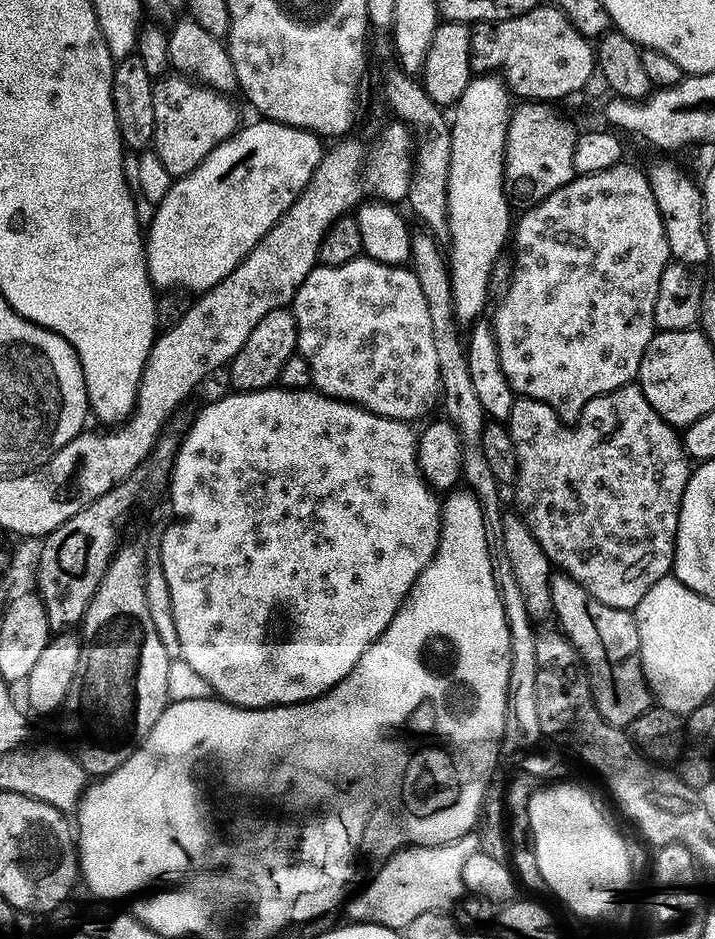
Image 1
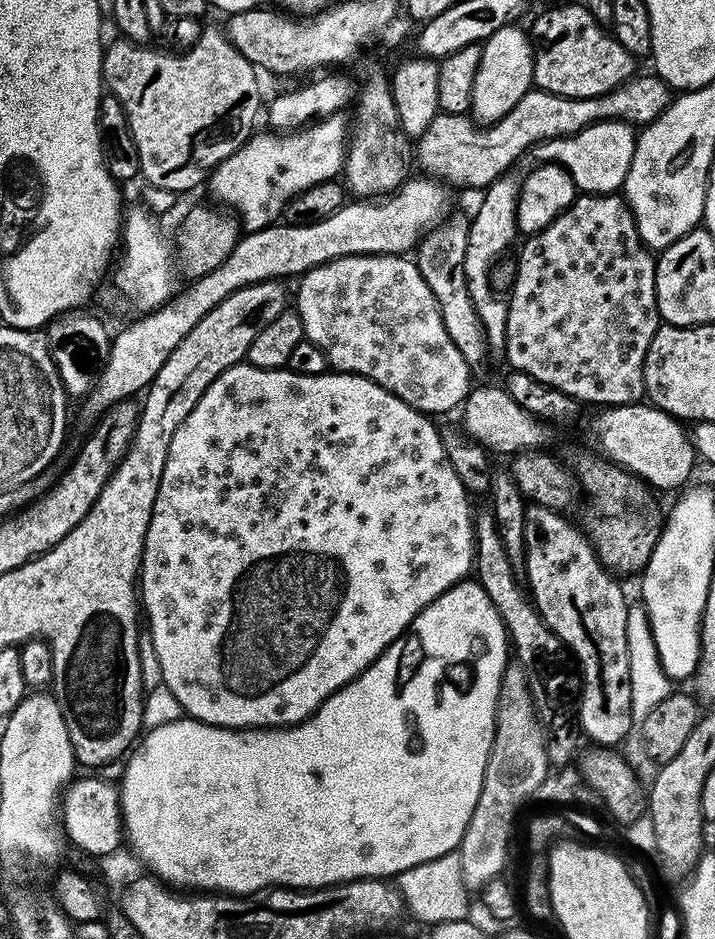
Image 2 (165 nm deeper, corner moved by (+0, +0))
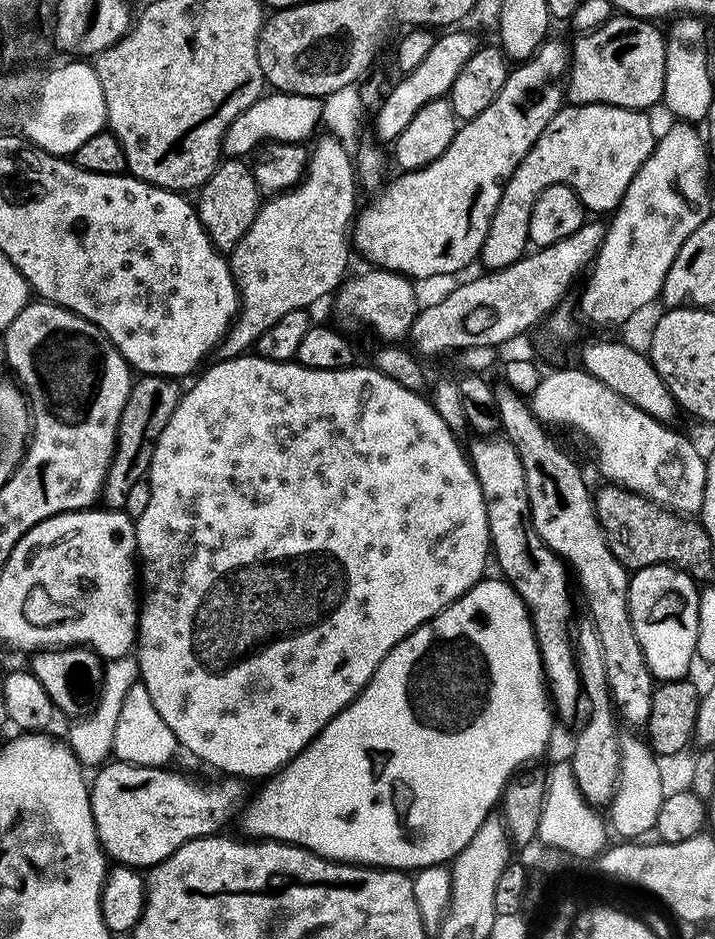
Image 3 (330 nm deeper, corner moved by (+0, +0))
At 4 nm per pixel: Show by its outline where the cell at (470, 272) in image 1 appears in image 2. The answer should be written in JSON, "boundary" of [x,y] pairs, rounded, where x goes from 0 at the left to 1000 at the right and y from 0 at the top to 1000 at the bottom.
{"boundary":[[[710,26],[705,30],[691,32],[691,36],[685,36],[685,40],[676,44],[669,75],[663,79],[657,116],[659,122],[673,133],[692,132],[708,121],[713,121],[713,117],[719,117],[723,109],[745,93],[747,47],[740,35],[734,31],[733,34],[722,26]]]}

